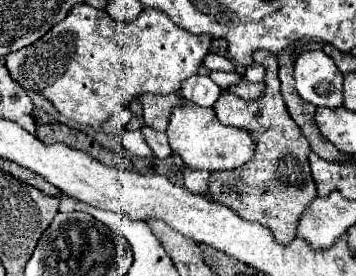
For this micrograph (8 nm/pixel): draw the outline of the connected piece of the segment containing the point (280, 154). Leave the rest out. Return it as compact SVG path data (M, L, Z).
M258 49L254 53L254 61L266 67L266 91L262 97L246 103L234 93L220 93L218 101L214 103L214 111L220 117L222 125L236 125L252 131L252 137L256 141L254 157L250 163L238 169L214 171L210 177L210 191L218 203L234 209L242 219L256 221L268 227L280 243L290 243L296 237L302 213L316 197L316 187L308 167L310 143L286 111L286 103L280 95L278 61L274 53Z

